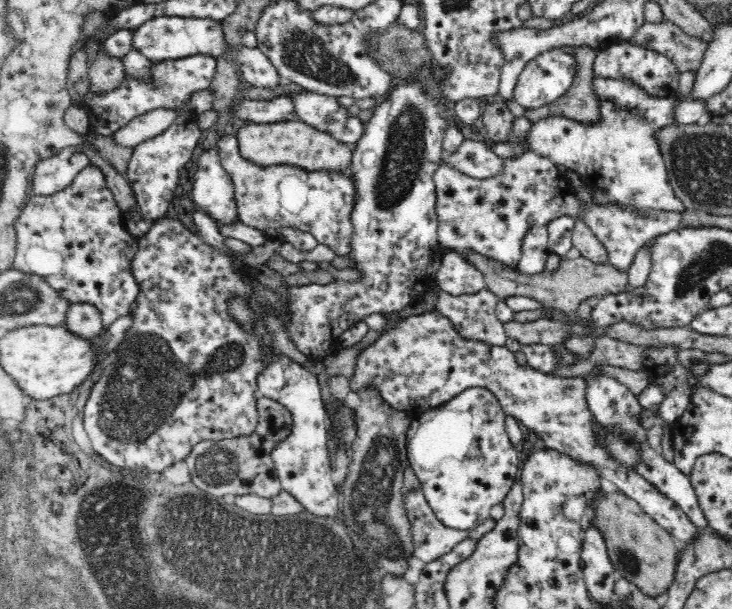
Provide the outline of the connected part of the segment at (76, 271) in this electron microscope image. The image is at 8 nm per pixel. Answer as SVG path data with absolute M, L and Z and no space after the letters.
M88 164L74 182L52 196L28 196L28 202L14 220L14 230L18 236L16 244L16 258L14 258L14 270L22 276L40 278L44 284L48 284L56 294L70 304L90 304L102 314L102 328L110 330L110 326L130 314L130 304L138 300L138 280L134 278L130 266L134 256L140 248L140 238L130 234L124 224L122 208L118 206L112 190L108 188L104 170L100 170L94 164Z

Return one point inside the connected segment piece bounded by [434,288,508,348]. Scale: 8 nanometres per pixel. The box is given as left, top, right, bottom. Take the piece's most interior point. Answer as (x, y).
(473, 316)

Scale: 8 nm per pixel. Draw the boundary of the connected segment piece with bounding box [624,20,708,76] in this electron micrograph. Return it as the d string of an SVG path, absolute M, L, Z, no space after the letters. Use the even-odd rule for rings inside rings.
M664 20L662 24L646 22L640 30L634 32L632 38L628 38L624 42L630 42L630 44L646 48L646 50L656 50L656 52L668 56L676 64L680 74L690 72L694 76L698 74L698 68L708 50L708 42L688 36L670 20Z

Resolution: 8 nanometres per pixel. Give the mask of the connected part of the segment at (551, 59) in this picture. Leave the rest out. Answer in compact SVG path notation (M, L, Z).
M562 48L548 50L526 64L522 74L518 76L518 86L516 86L514 98L522 108L538 110L538 108L550 106L550 104L558 102L560 98L568 96L574 86L574 78L576 78L576 58L572 54L566 54Z

